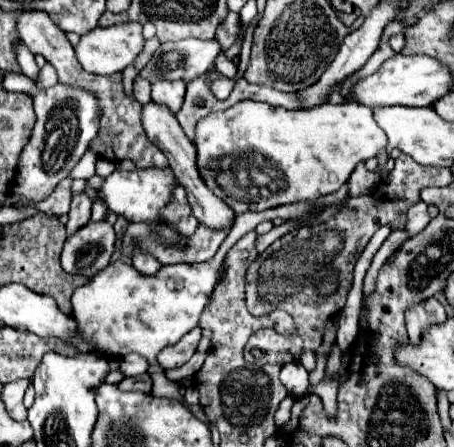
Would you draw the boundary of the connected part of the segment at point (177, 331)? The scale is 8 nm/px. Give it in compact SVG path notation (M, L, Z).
M298 202L282 205L268 211L246 211L244 215L238 215L230 235L224 239L220 245L218 253L214 259L208 263L176 263L176 265L164 265L156 275L144 277L136 273L136 269L124 261L110 263L106 269L96 273L86 285L78 287L72 295L72 317L78 323L78 329L84 337L84 341L92 343L96 349L100 349L106 355L112 355L116 359L128 355L128 353L138 353L148 359L148 373L154 381L154 395L162 395L169 399L176 399L183 405L186 405L198 419L207 421L206 415L201 406L192 406L186 403L184 397L180 394L180 387L166 379L162 373L162 367L156 363L158 353L168 347L178 343L188 331L192 331L200 315L210 301L212 289L218 281L220 265L228 253L228 249L248 231L254 231L254 227L262 221L272 221L280 217L285 221L293 219L298 215L309 211L308 203Z

